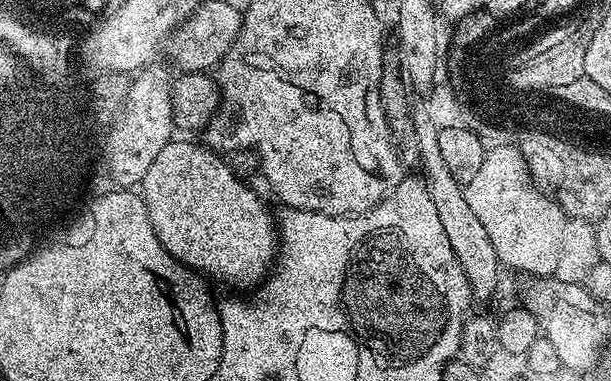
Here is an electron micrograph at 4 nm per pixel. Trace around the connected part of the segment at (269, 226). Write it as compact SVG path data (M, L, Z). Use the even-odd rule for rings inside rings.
M187 138L171 139L170 142L165 144L165 148L161 148L161 152L157 152L157 160L153 160L153 164L150 164L149 172L145 172L141 183L141 197L145 208L149 212L149 224L153 224L153 232L161 240L161 244L171 256L188 269L206 274L212 279L215 277L237 288L247 288L249 286L253 288L267 276L276 259L278 249L277 224L274 215L271 216L271 212L262 198L245 183L241 182L226 162L227 160L221 154L209 149L204 143Z

